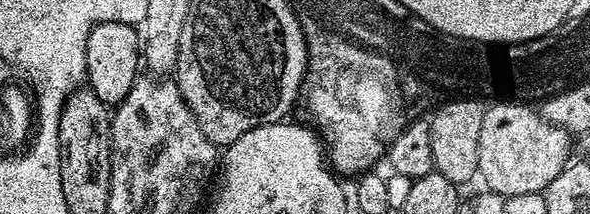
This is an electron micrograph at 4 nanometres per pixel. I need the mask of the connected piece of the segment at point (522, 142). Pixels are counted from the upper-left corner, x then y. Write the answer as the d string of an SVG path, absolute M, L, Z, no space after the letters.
M495 105L481 119L481 143L477 147L478 176L488 190L508 198L542 193L569 164L572 134L543 118L527 105Z

